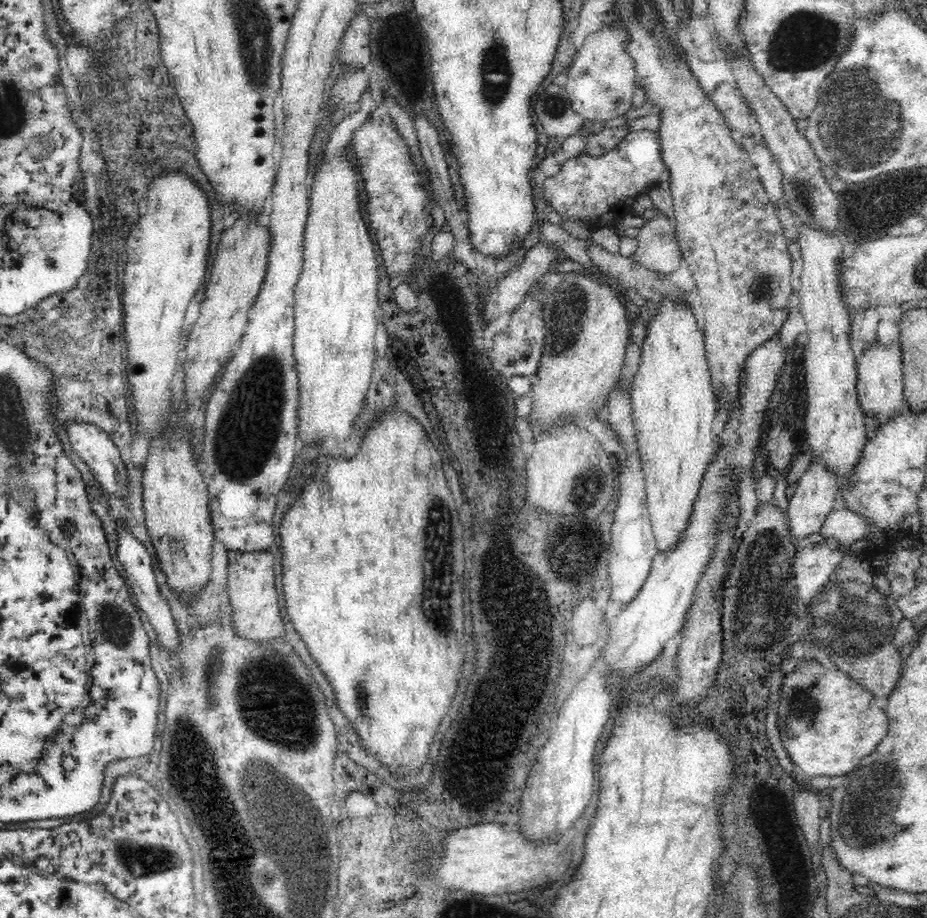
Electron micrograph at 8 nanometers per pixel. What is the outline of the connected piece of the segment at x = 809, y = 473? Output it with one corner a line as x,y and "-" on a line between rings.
812,460
810,468
807,469
797,482
794,496
789,499
787,518
789,521
789,531
794,540
808,538
810,534
819,532
820,527
824,524
824,520
828,518
828,514
834,509
836,493
836,475
825,470
825,467
822,467
817,460

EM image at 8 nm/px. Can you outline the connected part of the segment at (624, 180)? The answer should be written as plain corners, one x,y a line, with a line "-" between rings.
650,129
630,131
614,150
610,150
606,154
601,156
578,155
576,158
566,160
561,165
558,174
544,180
543,198
553,206
553,210
562,217
565,223
567,221
573,223
574,220
579,219
589,232
616,223
621,217
620,212
628,207
630,201
640,193
648,192
656,185
664,169
666,169
666,165
664,165
659,132

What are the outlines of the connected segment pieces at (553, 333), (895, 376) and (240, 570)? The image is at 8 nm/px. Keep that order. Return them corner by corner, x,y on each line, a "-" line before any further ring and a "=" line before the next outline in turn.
578,270
570,271
556,290
547,292
543,305
546,338
542,360
529,393
531,404
530,416
527,417
536,433
552,425
553,418
559,414
567,414
581,425
584,418
596,417
621,375
628,344
631,342
629,312
626,312
620,288
610,278
600,274
578,274
=
878,339
872,341
857,358
857,393
860,397
862,411
878,417
885,422
896,414
897,409
904,407
902,396
902,359
901,344
894,341
891,345
882,345
=
274,551
228,552
228,589
235,625
241,637
253,641
271,641
272,637
284,636
284,624
280,616
276,584
274,583

